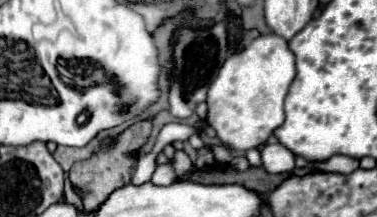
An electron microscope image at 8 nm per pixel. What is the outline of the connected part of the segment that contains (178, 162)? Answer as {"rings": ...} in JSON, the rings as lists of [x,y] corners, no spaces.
{"rings":[[[178,150],[175,152],[175,156],[171,161],[177,175],[182,175],[183,173],[192,172],[194,170],[193,162],[189,160],[189,156],[185,152]]]}

